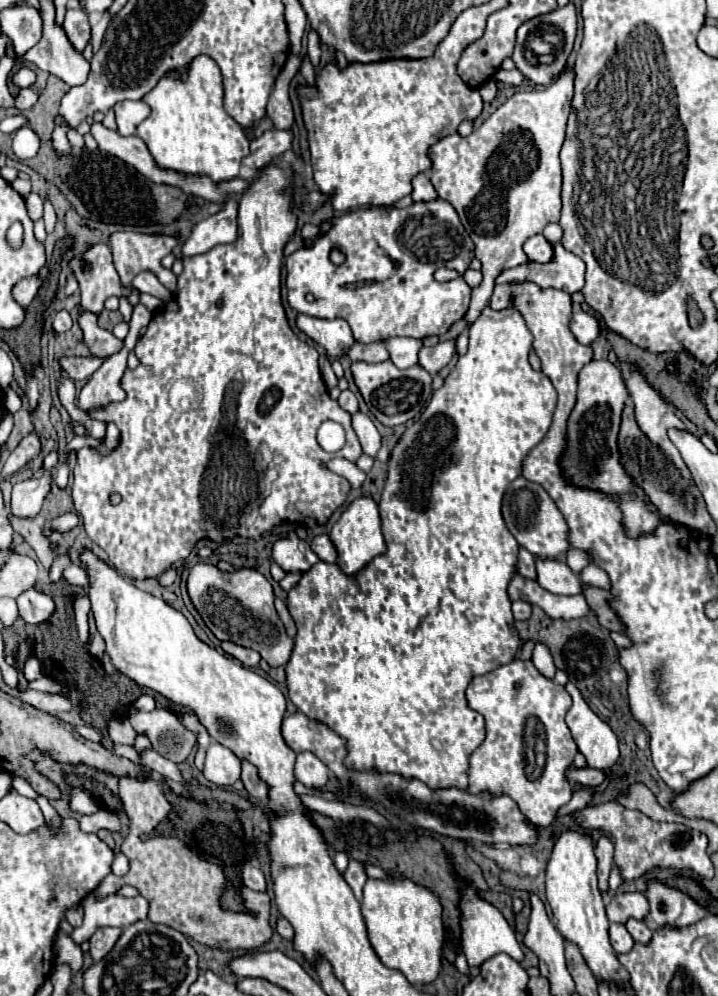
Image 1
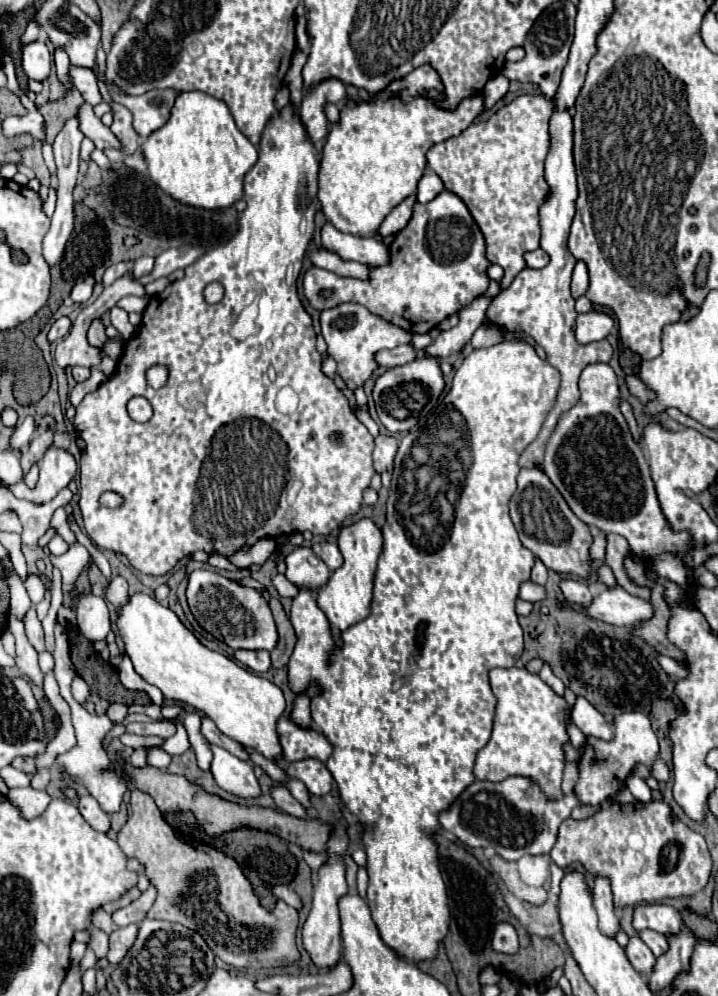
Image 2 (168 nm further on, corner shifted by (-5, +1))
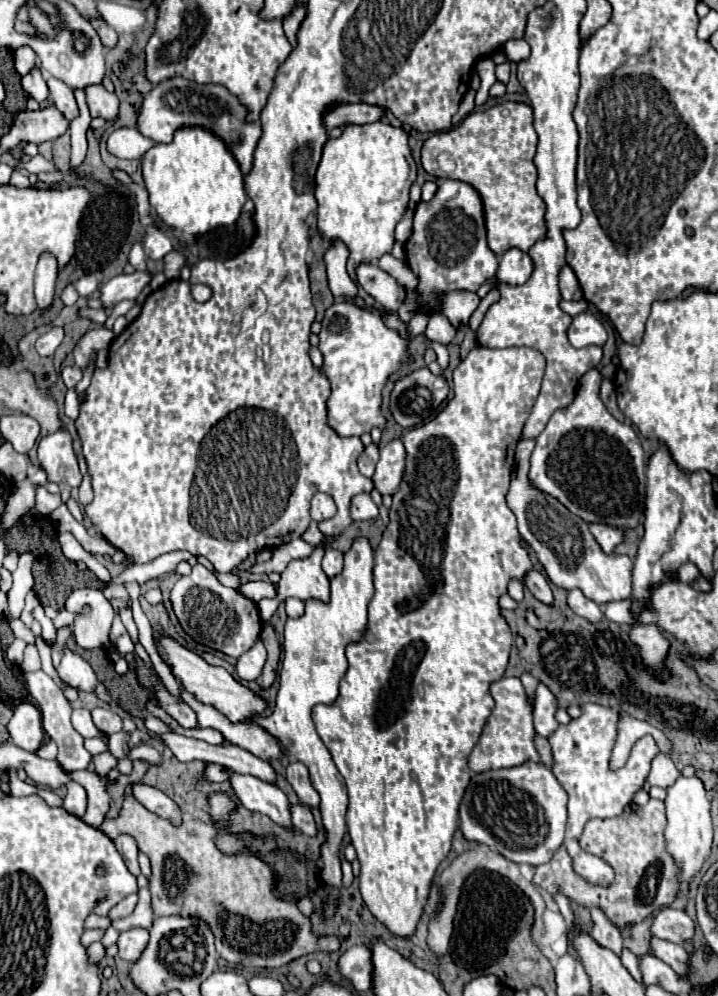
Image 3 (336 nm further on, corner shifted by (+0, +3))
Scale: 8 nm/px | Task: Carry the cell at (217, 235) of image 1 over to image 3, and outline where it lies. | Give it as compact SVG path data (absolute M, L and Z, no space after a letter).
M134 271L130 275L116 275L106 285L102 285L102 303L106 307L120 303L124 299L136 299L140 291L150 283L152 273L146 271Z

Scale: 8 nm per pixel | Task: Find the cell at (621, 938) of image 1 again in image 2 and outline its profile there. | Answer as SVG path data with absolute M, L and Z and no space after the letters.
M631 937L629 945L625 949L627 959L631 961L631 965L641 973L641 975L651 975L653 967L657 963L657 957L651 953L651 949L639 939L639 937Z

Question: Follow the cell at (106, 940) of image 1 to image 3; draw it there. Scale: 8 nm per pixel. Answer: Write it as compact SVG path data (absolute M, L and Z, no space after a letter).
M128 929L122 931L118 937L118 957L124 961L136 961L148 943L148 931L146 929Z

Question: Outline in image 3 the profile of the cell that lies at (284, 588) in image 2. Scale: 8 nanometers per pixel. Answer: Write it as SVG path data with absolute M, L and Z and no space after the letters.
M256 581L256 583L250 583L250 587L248 587L248 583L244 583L244 585L240 585L238 591L244 593L246 597L250 595L252 601L260 601L264 597L270 597L270 599L276 597L276 587L274 587L274 583L268 583L268 581Z

